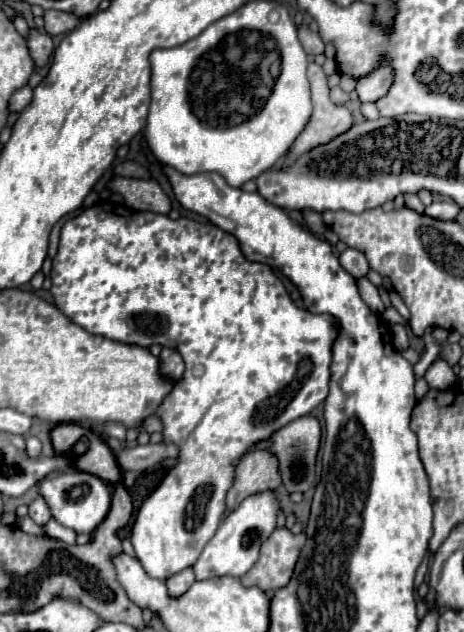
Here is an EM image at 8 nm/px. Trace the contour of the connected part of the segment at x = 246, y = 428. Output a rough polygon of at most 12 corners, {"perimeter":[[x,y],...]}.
{"perimeter":[[97,203],[63,225],[75,325],[177,349],[177,465],[131,543],[193,567],[235,461],[329,395],[339,321],[231,233]]}

